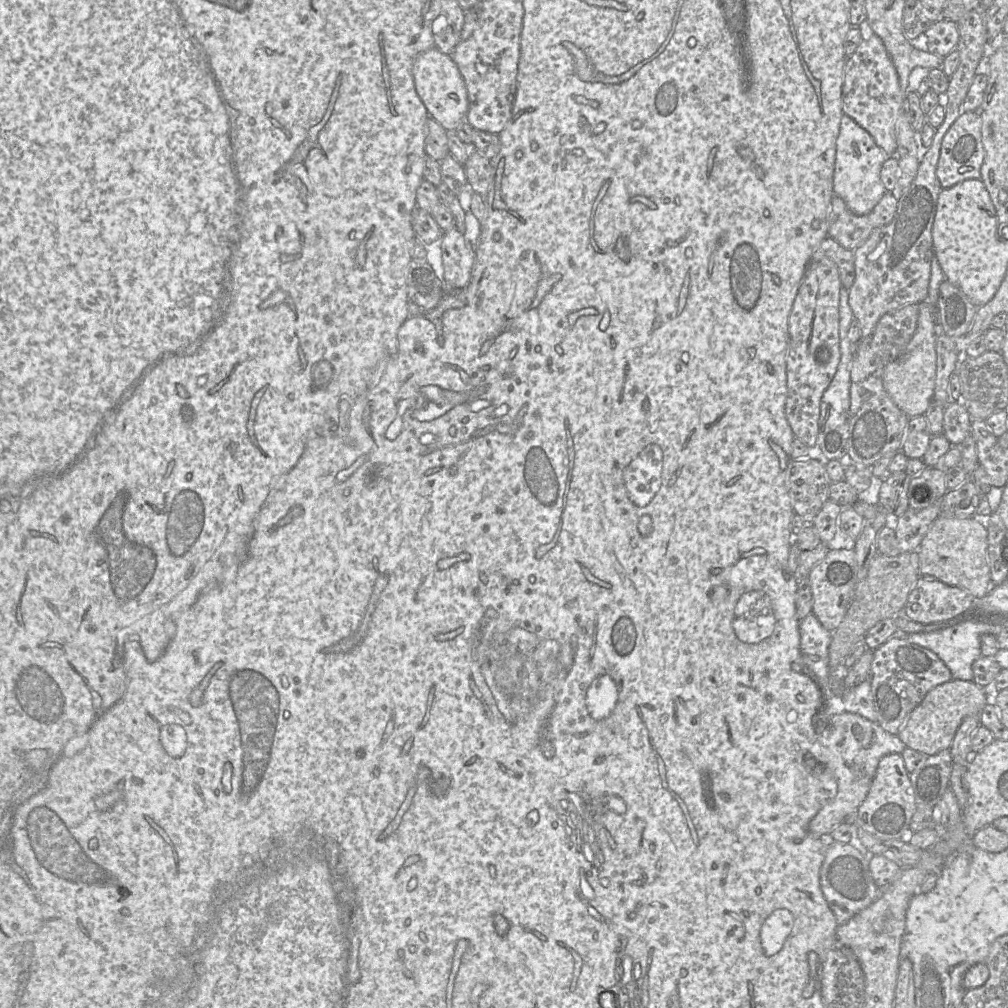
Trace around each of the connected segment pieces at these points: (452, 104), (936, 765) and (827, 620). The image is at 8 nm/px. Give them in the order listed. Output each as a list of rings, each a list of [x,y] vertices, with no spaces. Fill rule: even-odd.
[[[433,47],[419,54],[414,60],[412,74],[416,92],[429,115],[446,131],[454,131],[462,121],[466,121],[468,93],[464,79],[451,56]]]
[[[949,749],[925,756],[913,772],[910,781],[917,805],[936,806],[950,783],[953,760]]]
[[[830,549],[808,576],[813,596],[812,613],[828,631],[833,632],[842,622],[852,600],[856,581],[854,550]]]

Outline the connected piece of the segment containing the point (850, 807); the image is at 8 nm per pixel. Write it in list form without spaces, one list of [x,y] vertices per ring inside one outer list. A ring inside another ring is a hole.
[[[846,711],[833,715],[818,734],[812,758],[817,758],[830,771],[837,783],[837,792],[810,820],[809,833],[829,838],[835,826],[847,816],[855,815],[869,791],[879,760],[887,754],[901,754],[905,747],[897,735],[887,732],[877,722]]]

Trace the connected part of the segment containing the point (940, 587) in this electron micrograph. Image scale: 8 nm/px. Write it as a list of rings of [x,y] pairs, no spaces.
[[[921,576],[911,590],[902,614],[922,624],[948,623],[969,612],[976,598],[932,576]]]

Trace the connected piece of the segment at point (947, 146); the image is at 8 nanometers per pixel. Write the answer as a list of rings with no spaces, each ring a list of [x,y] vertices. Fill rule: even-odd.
[[[972,111],[959,115],[945,134],[936,169],[942,189],[950,188],[966,179],[981,179],[980,169],[984,161],[981,129],[981,115],[979,111]]]

